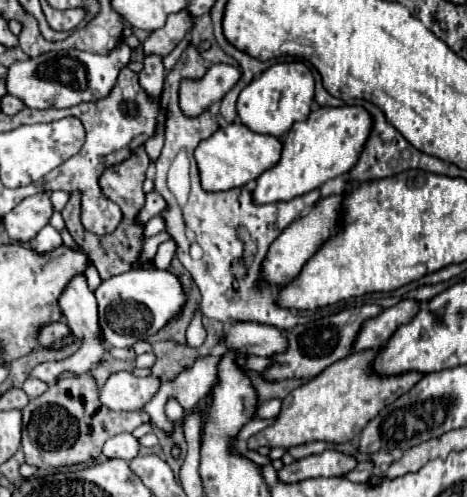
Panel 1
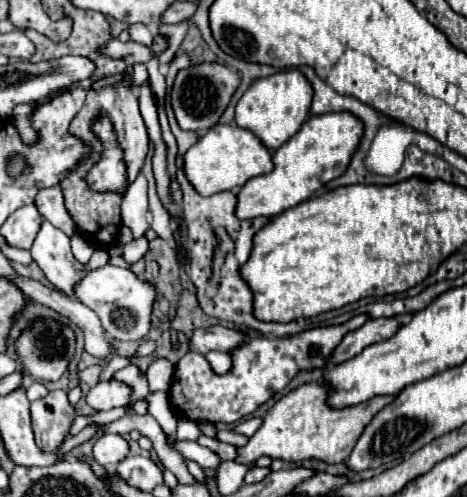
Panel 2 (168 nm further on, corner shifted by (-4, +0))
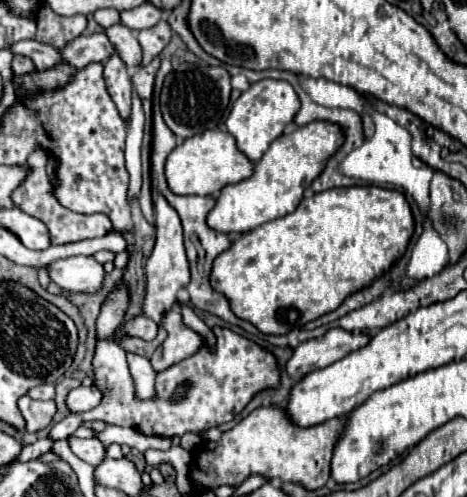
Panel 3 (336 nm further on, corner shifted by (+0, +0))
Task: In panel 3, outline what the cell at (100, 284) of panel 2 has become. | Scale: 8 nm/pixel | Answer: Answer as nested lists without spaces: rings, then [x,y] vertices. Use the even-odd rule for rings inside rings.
[[[71,255],[47,265],[49,279],[71,293],[93,293],[103,285],[105,273],[93,257]]]

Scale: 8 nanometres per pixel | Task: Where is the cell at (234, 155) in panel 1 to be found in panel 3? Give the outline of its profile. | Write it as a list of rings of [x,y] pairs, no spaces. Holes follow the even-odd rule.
[[[209,129],[185,139],[165,161],[165,179],[175,195],[217,195],[225,185],[251,177],[253,163],[237,149],[235,139],[221,129]]]

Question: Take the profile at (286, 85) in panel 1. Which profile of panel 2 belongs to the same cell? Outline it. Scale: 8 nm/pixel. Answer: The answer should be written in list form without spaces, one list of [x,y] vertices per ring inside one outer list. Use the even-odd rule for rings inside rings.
[[[297,69],[279,71],[275,75],[257,79],[245,91],[245,95],[237,103],[235,121],[239,127],[253,131],[269,147],[269,151],[277,151],[305,123],[311,109],[311,99],[313,87],[301,71]]]

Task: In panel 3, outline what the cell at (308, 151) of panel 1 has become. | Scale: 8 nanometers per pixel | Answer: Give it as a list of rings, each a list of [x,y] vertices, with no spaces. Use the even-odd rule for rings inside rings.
[[[309,123],[289,135],[281,135],[255,163],[249,179],[221,189],[215,207],[207,215],[207,225],[219,233],[247,233],[267,221],[289,215],[303,199],[303,191],[319,177],[323,163],[335,153],[339,143],[343,143],[343,135],[331,123]]]

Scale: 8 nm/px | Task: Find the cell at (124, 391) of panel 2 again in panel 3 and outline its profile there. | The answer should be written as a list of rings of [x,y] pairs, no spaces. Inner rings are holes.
[[[77,387],[77,389],[71,389],[69,395],[67,395],[67,409],[71,413],[83,413],[83,411],[89,411],[93,407],[99,405],[99,389],[97,387]]]

